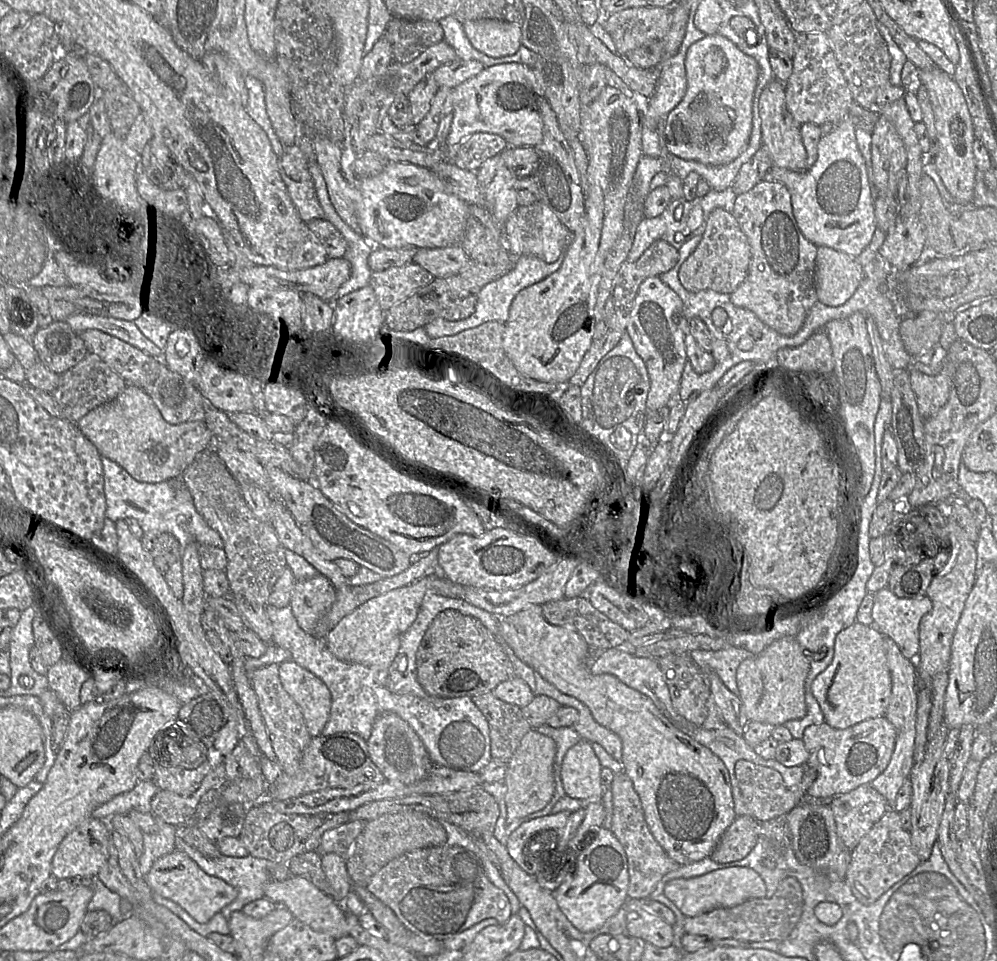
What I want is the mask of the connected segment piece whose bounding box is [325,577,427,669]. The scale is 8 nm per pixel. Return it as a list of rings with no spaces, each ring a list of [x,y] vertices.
[[[426,577],[374,597],[342,618],[326,635],[328,649],[339,659],[387,669],[396,657],[402,634],[415,621],[426,588]]]

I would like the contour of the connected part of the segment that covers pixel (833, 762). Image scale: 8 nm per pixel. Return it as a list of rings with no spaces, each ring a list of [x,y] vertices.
[[[884,717],[862,721],[846,729],[836,729],[823,722],[808,726],[802,741],[809,753],[806,768],[814,768],[817,777],[806,794],[815,800],[831,800],[857,787],[871,783],[888,766],[896,743],[895,727]]]

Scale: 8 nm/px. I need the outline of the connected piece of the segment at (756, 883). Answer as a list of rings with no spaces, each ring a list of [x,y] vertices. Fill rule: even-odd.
[[[729,867],[695,878],[676,878],[668,881],[663,893],[686,917],[695,917],[716,908],[729,908],[748,900],[765,898],[766,884],[761,876],[748,867]]]

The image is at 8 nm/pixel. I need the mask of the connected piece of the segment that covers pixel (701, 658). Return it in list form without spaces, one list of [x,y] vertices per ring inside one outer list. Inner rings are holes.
[[[732,645],[718,651],[694,650],[689,655],[704,673],[716,673],[722,683],[738,696],[737,668],[745,659],[755,657],[752,652]]]

